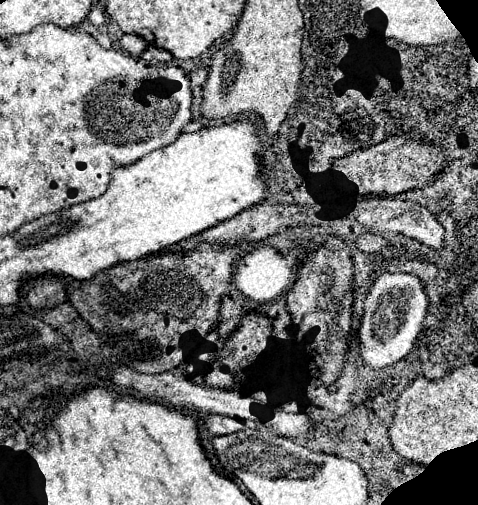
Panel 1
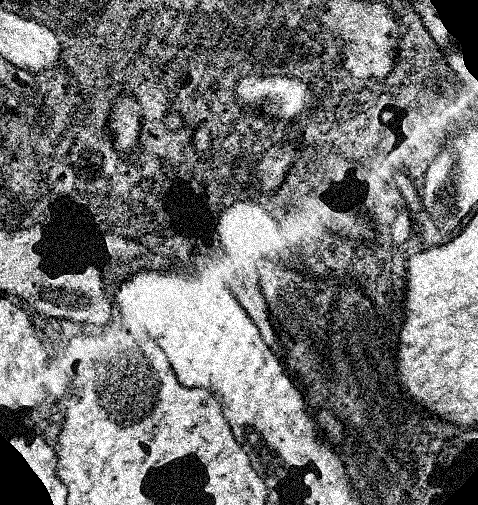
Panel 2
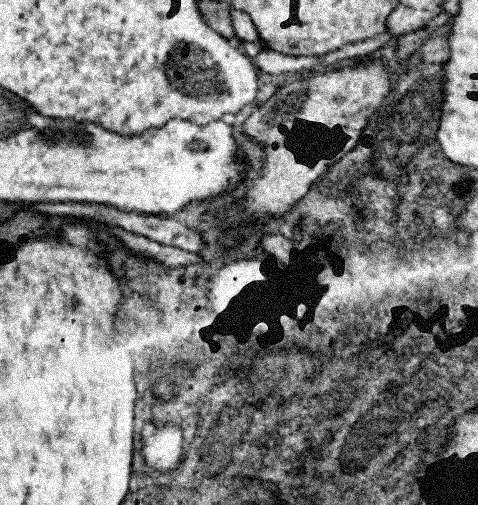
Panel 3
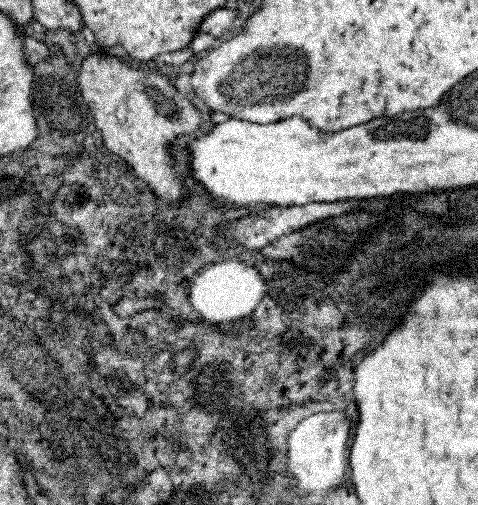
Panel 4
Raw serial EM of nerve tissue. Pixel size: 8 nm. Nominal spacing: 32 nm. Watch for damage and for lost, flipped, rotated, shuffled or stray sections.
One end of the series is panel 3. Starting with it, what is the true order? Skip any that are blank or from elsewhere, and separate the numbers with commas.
3, 4, 2, 1

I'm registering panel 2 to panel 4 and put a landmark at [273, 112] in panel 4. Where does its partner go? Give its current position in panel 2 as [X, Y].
[159, 367]

